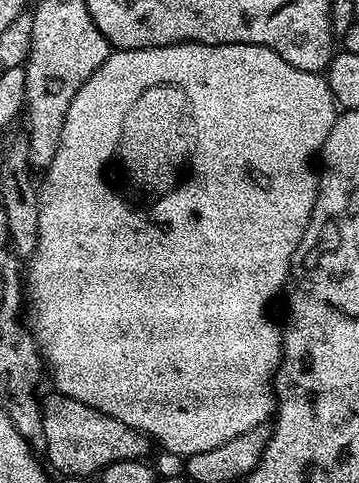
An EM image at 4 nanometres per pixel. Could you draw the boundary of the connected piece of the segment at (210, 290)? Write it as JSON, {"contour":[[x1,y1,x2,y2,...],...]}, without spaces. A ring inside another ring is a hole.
{"contour":[[183,41,180,45,152,45,146,49,119,49,110,52,108,59,99,67,99,71,95,71,95,75,91,75,91,79,87,79,87,83,83,83,83,87,79,87,75,99,71,99,71,107,67,107,67,119,63,123,63,135,59,139,59,151,55,151,55,159,51,159,49,168,44,170,43,177,45,177,45,182,40,182,37,194,37,202,39,203,39,235,37,236,35,251,27,261,27,297,28,300,29,297,33,300,33,321,31,317,33,339,37,342,38,349,41,350,41,355,48,372,49,369,53,372,53,381,57,384,54,385,56,392,65,393,68,397,79,399,83,403,95,407,103,415,111,415,111,419,119,419,119,423,127,423,127,427,144,433,146,437,152,439,156,444,158,441,161,444,159,446,162,450,175,452,178,458,181,459,190,457,196,453,211,451,215,447,227,443,227,439,235,439,235,435,243,435,243,431,251,431,251,427,266,424,270,420,268,418,269,412,272,409,274,412,275,409,275,378,281,368,281,329,278,326,273,326,273,321,269,318,269,308,272,307,273,300,277,297,277,292,284,287,285,281,287,285,287,282,290,280,291,270,295,265,293,256,296,253,298,256,301,249,303,231,311,219,311,211,317,198,319,173,315,168,315,162,318,160,321,150,325,148,327,135,331,135,331,127,337,122,338,116,339,106,337,100,331,95,329,82,322,74,312,73,311,71,299,71,299,67,291,67,291,63,287,63,287,59,283,59,275,51,271,51,262,45,204,45,198,41],[156,85,173,85,187,95,189,106,193,108,193,118,197,124,197,150,193,152,191,168,188,170,184,180,174,185,168,193,160,194,156,198,157,202,150,209,132,209,105,182,105,177,101,172,108,167,109,160,112,157,114,160,115,154,118,152,121,144,123,119,127,119,127,111,131,111,131,103,135,103,135,99,139,99,139,95,143,95,143,91,147,91]]}

